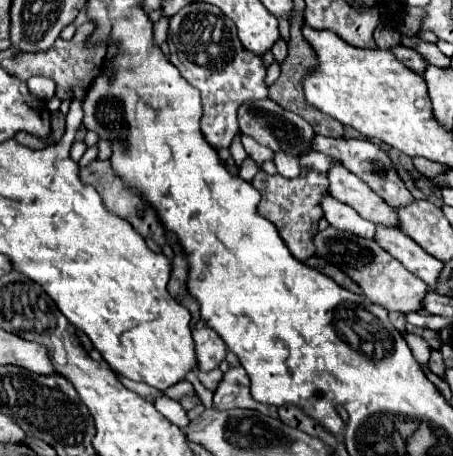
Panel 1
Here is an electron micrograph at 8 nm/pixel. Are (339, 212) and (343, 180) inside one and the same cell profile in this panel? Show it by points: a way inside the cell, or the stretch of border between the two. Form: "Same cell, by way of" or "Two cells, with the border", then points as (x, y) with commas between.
Two cells, with the border (328, 194), (331, 194), (341, 203), (350, 205), (361, 217), (376, 224)

